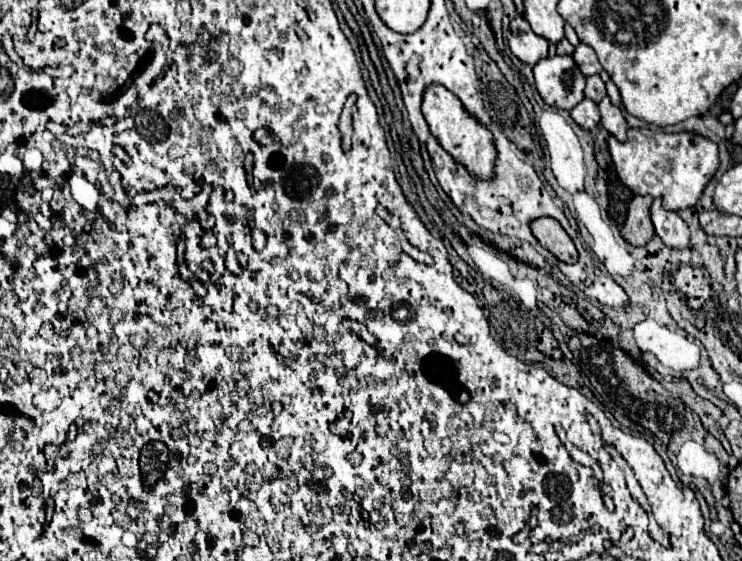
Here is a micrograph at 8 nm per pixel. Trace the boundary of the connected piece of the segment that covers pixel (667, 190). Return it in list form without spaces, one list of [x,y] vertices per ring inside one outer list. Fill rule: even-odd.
[[[629,128],[627,136],[627,142],[617,142],[613,136],[609,138],[609,152],[621,182],[635,194],[661,196],[665,210],[677,212],[695,206],[719,166],[717,144],[691,132],[667,134],[651,128]]]

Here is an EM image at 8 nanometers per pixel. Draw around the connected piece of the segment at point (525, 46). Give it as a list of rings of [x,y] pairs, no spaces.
[[[523,16],[511,20],[507,42],[509,42],[511,52],[529,66],[535,66],[539,60],[547,58],[549,42],[543,36],[537,36]]]

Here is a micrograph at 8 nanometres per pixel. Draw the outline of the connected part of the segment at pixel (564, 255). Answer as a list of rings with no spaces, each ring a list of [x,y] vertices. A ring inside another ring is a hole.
[[[535,218],[531,220],[531,232],[539,240],[543,248],[547,248],[555,258],[563,262],[575,262],[577,260],[577,248],[569,234],[561,228],[555,218]]]

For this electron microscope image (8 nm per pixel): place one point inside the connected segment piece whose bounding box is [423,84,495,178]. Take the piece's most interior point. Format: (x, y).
(460, 134)

